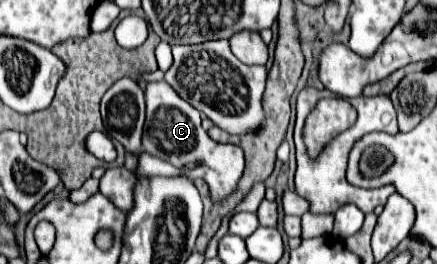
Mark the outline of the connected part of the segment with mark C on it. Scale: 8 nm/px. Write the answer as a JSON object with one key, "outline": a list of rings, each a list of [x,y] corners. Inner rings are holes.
{"outline":[[[166,81],[148,83],[146,87],[146,123],[142,135],[142,149],[162,161],[172,163],[188,179],[204,179],[210,187],[210,197],[214,203],[228,199],[244,173],[244,153],[234,143],[218,143],[202,127],[200,113],[186,103]],[[196,163],[196,167],[186,169],[186,165]]]}

